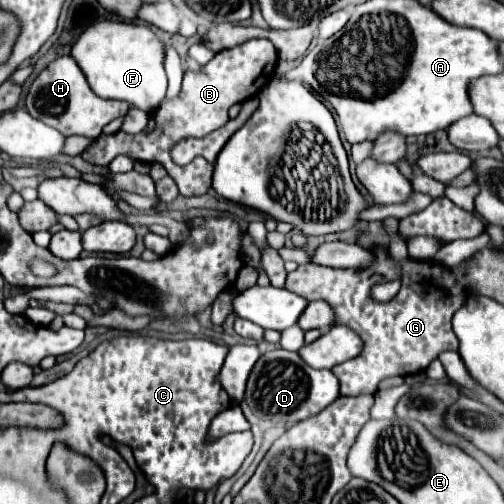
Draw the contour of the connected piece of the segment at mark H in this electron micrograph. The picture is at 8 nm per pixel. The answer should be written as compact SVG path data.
M60 56L52 60L30 84L28 94L26 94L26 110L32 114L36 120L56 128L64 136L86 136L86 138L98 138L102 134L102 128L110 124L116 118L122 118L128 112L130 104L120 102L120 100L104 100L96 96L82 70L74 62L72 56Z

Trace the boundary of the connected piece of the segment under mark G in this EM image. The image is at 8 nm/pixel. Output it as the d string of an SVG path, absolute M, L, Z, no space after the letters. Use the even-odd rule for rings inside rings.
M376 246L372 252L374 252L376 262L374 262L372 266L368 266L368 268L346 268L346 270L344 270L344 268L326 268L326 266L316 266L316 264L302 264L302 266L298 266L298 270L294 270L294 272L288 274L288 278L286 278L286 286L284 286L286 290L290 290L290 292L294 292L294 294L298 294L298 296L302 296L302 298L306 298L308 302L312 302L312 300L324 300L324 302L328 302L328 304L332 306L332 310L334 310L334 322L332 322L332 326L336 326L336 324L348 326L348 328L352 328L354 332L358 332L358 336L362 338L362 342L364 342L364 350L360 352L360 356L356 356L354 360L348 360L348 362L338 364L338 366L332 368L334 376L336 376L338 382L340 382L340 396L374 394L374 392L376 392L376 386L378 386L378 382L380 382L382 378L388 378L388 376L410 376L410 374L422 372L422 370L428 368L428 364L430 364L434 358L438 358L440 352L444 352L444 350L458 350L458 338L456 338L456 334L454 334L454 330L452 330L452 316L454 316L456 310L462 308L462 304L466 302L466 296L468 296L468 294L466 294L466 288L458 282L456 272L454 272L452 268L442 266L442 264L436 264L436 262L422 262L422 260L412 260L412 258L406 258L406 260L402 260L402 262L394 262L386 246ZM392 280L400 280L400 284L402 284L402 286L400 286L400 292L398 292L388 304L376 304L376 302L370 298L370 288L372 288L374 284Z

